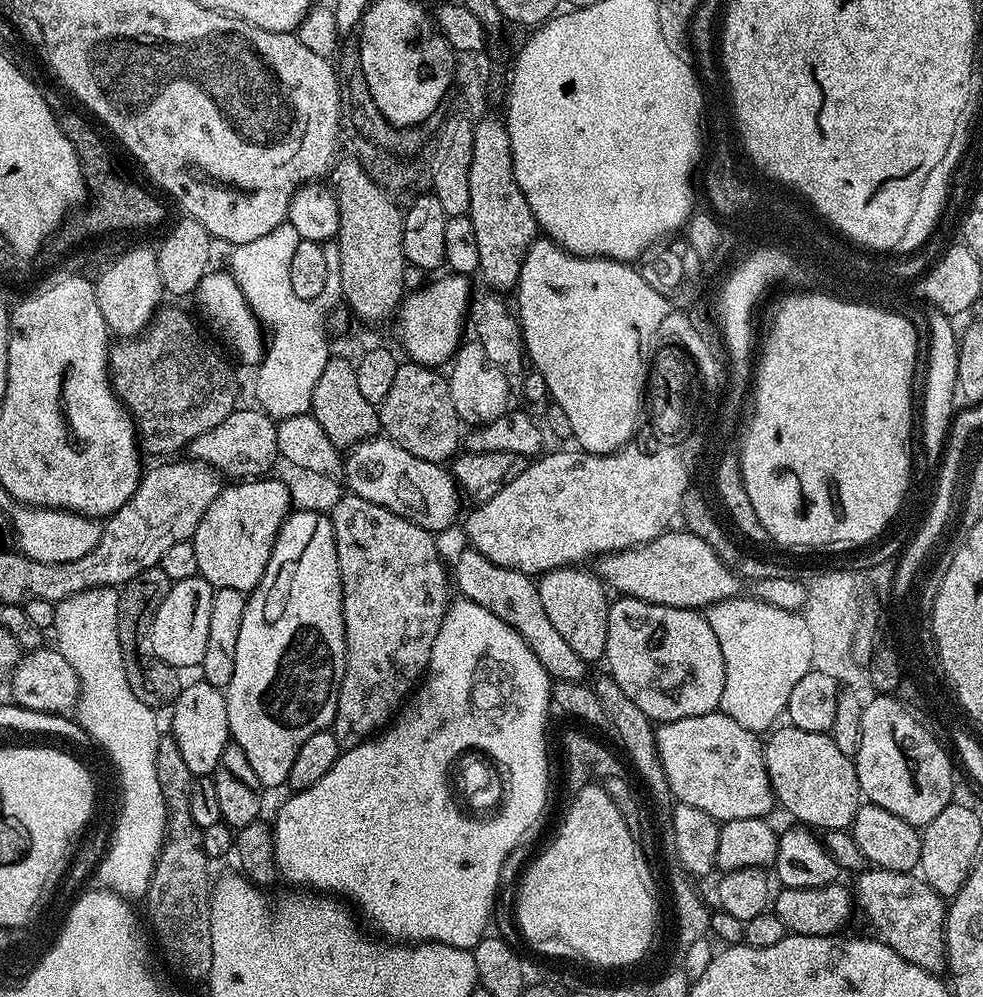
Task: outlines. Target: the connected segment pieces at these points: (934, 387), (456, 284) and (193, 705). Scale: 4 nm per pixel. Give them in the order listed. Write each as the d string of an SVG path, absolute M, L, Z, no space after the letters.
M932 305L924 306L926 324L930 330L928 340L928 362L924 364L924 371L929 374L928 398L926 398L926 417L920 420L919 430L924 434L923 448L930 462L939 461L944 448L940 445L942 436L948 435L950 423L956 410L954 398L957 391L957 358L959 339L951 326L950 317L944 311Z
M453 272L447 275L411 291L397 311L398 334L413 363L441 367L440 364L445 365L454 356L463 341L462 332L466 330L472 300L471 281Z
M196 678L193 684L185 683L180 689L180 697L171 705L172 728L170 734L182 754L182 762L192 772L193 777L211 776L222 758L222 750L230 743L228 735L228 715L226 714L225 693L210 686L202 678Z

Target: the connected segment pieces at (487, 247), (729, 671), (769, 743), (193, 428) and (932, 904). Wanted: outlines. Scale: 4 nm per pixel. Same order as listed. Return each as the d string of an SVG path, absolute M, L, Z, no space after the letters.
M492 114L483 115L475 123L474 154L470 158L470 206L467 216L470 218L470 222L474 222L474 235L478 242L479 275L484 276L485 282L489 284L487 285L489 289L515 289L522 274L522 262L530 250L532 241L537 239L538 225L530 210L530 204L526 202L526 198L514 178L508 125L501 117L499 120Z
M739 596L720 600L709 605L704 614L710 622L711 630L718 637L722 649L724 664L724 686L719 709L734 718L740 726L757 734L769 731L776 723L776 718L787 709L790 691L802 675L813 671L813 637L801 613L782 610L781 607L770 606L764 600L755 597Z
M791 726L783 727L777 727L768 737L773 736L769 740L765 739L763 741L766 774L770 778L775 803L779 807L781 804L796 819L793 821L813 830L851 829L856 812L862 803L860 787L858 786L858 774L856 773L853 757L842 754L842 750L838 750L838 746L834 746L832 737L827 732L798 730Z
M161 307L140 335L117 339L108 353L108 379L136 424L141 449L147 455L149 452L152 456L160 456L156 458L172 458L183 453L198 434L214 430L218 422L238 407L236 395L240 392L240 384L236 381L235 370L204 341L191 314L180 308Z
M869 867L855 877L854 904L864 911L864 916L876 927L875 935L890 945L906 962L914 962L922 970L940 974L946 968L944 950L944 918L946 915L945 897L939 896L923 878L912 872L891 872L885 868Z

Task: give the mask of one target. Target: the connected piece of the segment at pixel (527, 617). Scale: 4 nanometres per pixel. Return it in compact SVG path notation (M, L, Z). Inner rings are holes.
M471 546L465 547L465 552L456 560L456 576L454 572L454 584L460 587L459 595L465 600L478 602L482 606L486 606L486 610L490 610L490 614L498 614L498 618L502 618L502 622L506 622L513 628L518 635L526 642L526 646L530 646L530 650L534 650L534 654L538 658L538 662L542 662L542 666L552 677L553 681L559 682L581 682L585 679L590 668L589 661L583 660L578 654L574 654L574 649L566 642L566 638L562 638L562 634L558 634L558 630L554 630L554 626L550 626L550 618L546 618L546 609L542 607L542 598L536 589L537 581L531 576L522 574L513 568L506 566L498 566L481 554L477 548Z

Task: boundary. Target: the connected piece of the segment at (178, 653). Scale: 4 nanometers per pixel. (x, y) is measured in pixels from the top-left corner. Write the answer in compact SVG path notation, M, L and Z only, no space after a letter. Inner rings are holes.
M197 574L175 581L170 594L162 598L162 606L158 606L158 614L154 614L152 623L152 645L154 654L158 654L158 658L162 658L162 662L166 662L171 668L195 669L202 662L202 654L206 654L206 638L210 635L213 591L212 584Z

